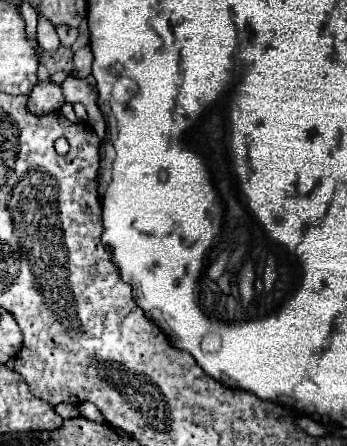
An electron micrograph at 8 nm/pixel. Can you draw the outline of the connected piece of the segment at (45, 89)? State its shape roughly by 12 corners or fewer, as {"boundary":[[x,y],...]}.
{"boundary":[[40,82],[28,100],[32,114],[64,106],[60,84]]}

